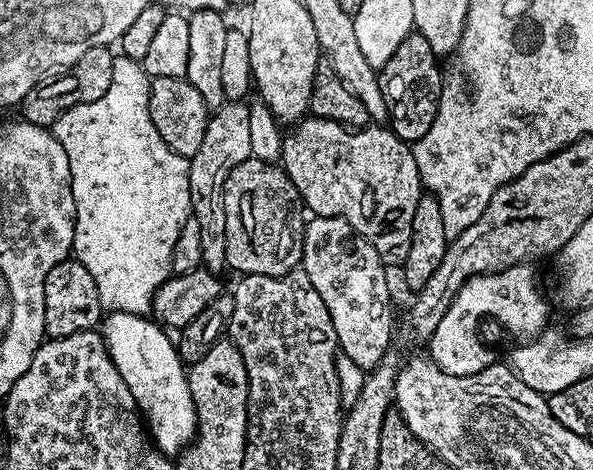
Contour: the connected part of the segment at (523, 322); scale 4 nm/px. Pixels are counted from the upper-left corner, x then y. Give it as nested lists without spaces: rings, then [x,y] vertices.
[[[522,263],[497,273],[484,273],[473,277],[455,295],[447,315],[443,315],[441,325],[435,327],[427,342],[428,356],[445,373],[456,377],[470,377],[494,364],[493,353],[477,338],[477,324],[481,317],[494,317],[507,332],[517,339],[529,339],[545,325],[549,317],[549,305],[541,298],[537,285],[533,282],[532,264]]]

